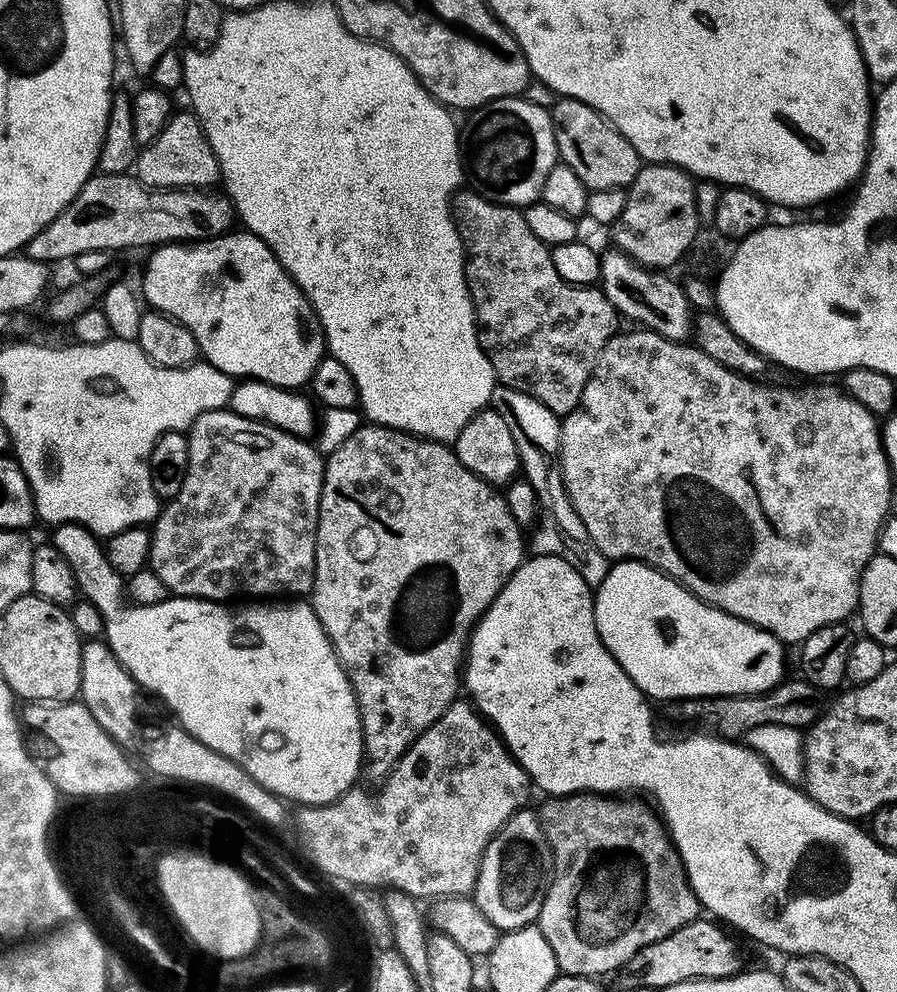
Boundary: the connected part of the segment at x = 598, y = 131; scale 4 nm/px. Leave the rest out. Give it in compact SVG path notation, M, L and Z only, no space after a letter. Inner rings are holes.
M569 96L555 102L557 104L551 105L550 111L562 163L570 166L570 170L574 170L578 178L582 178L589 190L627 189L634 182L642 165L641 153L634 146L630 146L627 135L621 129L619 132L609 117L586 106L586 102L578 102Z

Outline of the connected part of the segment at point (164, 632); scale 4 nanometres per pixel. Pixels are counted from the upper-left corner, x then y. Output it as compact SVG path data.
M57 524L53 536L50 536L51 543L68 562L74 570L76 586L81 597L84 596L90 603L96 604L100 616L104 619L103 639L112 648L112 653L118 658L118 662L124 664L124 669L133 676L141 689L156 688L156 692L168 703L168 708L176 712L175 719L187 732L198 742L213 748L218 754L230 758L243 766L263 788L270 790L275 796L285 801L297 800L300 806L323 806L335 804L345 792L353 787L356 775L361 775L362 761L364 759L364 730L360 726L360 708L356 705L356 695L348 681L348 676L341 666L332 644L328 641L328 635L318 622L316 611L308 602L248 602L245 608L232 608L236 606L225 606L223 603L214 600L191 600L188 596L169 598L156 605L142 605L133 603L132 608L124 605L126 601L126 588L122 583L112 588L114 571L111 562L108 560L107 551L102 547L98 537L86 530L81 524Z

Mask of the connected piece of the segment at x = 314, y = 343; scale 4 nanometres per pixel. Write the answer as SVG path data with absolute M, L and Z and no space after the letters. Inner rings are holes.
M229 231L211 240L157 247L144 268L143 303L190 330L197 340L199 355L227 376L264 380L280 388L299 389L299 384L307 385L311 381L318 362L326 354L316 311L305 298L304 291L278 262L270 246L250 231L239 231Z

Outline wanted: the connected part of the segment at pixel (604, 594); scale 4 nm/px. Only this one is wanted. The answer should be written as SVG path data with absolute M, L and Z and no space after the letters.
M622 560L611 565L612 569L604 576L604 581L597 587L594 592L596 602L596 629L602 638L602 642L610 650L610 654L615 658L625 674L630 677L635 684L644 691L644 695L656 700L694 700L706 696L754 696L761 692L769 690L785 679L784 672L784 652L785 645L781 644L775 636L772 636L766 630L755 628L753 624L747 624L745 620L734 618L722 610L712 607L710 604L699 600L696 595L687 588L683 588L677 580L670 579L664 572L657 568L652 568L648 564L641 564L639 560Z

